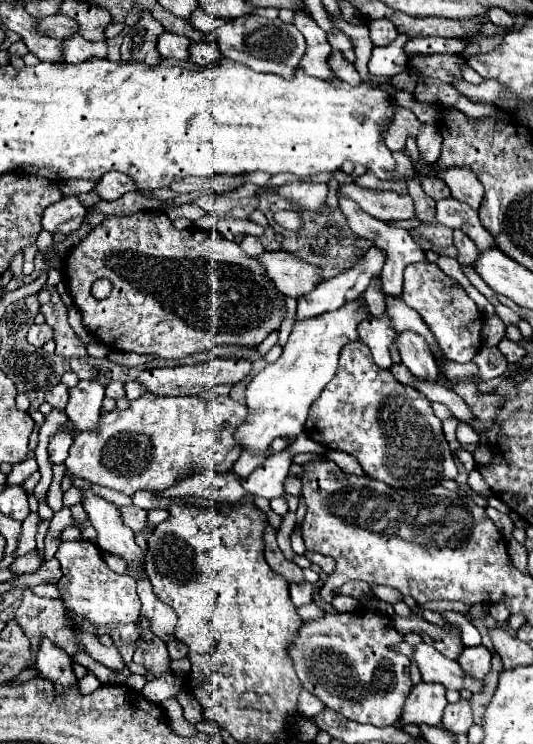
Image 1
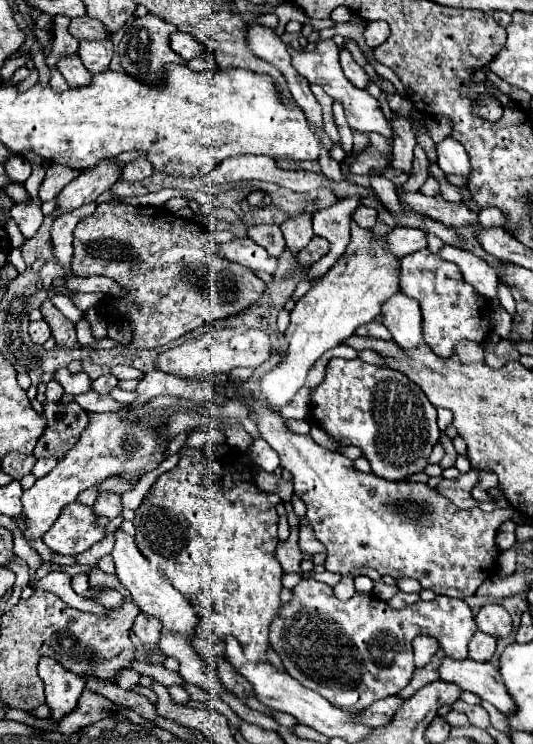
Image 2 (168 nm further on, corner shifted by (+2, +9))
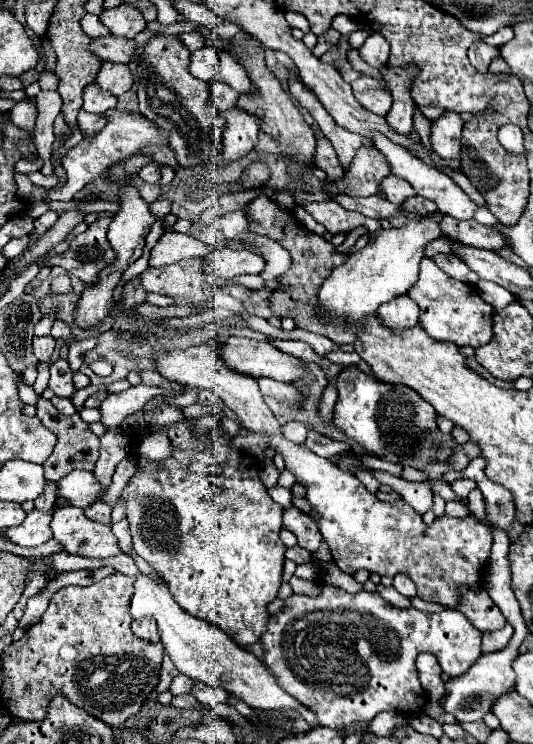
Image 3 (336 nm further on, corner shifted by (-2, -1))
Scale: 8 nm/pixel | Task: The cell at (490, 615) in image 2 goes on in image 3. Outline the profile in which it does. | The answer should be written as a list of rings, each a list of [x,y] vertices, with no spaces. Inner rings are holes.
[[[465,588],[461,590],[461,600],[457,610],[481,632],[493,632],[505,626],[505,616],[493,604],[483,588]]]

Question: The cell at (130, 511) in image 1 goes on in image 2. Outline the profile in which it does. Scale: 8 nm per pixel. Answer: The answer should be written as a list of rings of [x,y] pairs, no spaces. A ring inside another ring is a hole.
[[[103,492],[103,494],[97,498],[93,510],[95,510],[95,514],[113,520],[113,518],[121,516],[121,512],[123,512],[121,496],[119,496],[119,494],[113,494],[113,492]]]

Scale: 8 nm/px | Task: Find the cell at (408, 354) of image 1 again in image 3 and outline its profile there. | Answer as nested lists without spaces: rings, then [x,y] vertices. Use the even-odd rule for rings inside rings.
[[[397,296],[397,300],[389,300],[389,304],[381,304],[377,308],[377,316],[393,330],[405,330],[417,324],[419,308],[409,296]]]

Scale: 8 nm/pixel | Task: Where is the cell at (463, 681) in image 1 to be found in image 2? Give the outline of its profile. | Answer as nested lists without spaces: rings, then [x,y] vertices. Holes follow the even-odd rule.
[[[445,656],[439,660],[437,672],[443,682],[457,684],[459,688],[477,694],[481,700],[491,702],[499,712],[509,714],[515,710],[515,704],[501,682],[501,674],[489,662],[481,664],[473,662],[471,658],[455,660]]]

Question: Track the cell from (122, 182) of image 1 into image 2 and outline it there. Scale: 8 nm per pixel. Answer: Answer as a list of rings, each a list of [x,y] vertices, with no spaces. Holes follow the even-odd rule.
[[[137,158],[121,168],[121,180],[125,182],[139,182],[151,174],[153,174],[153,168],[145,158]]]

